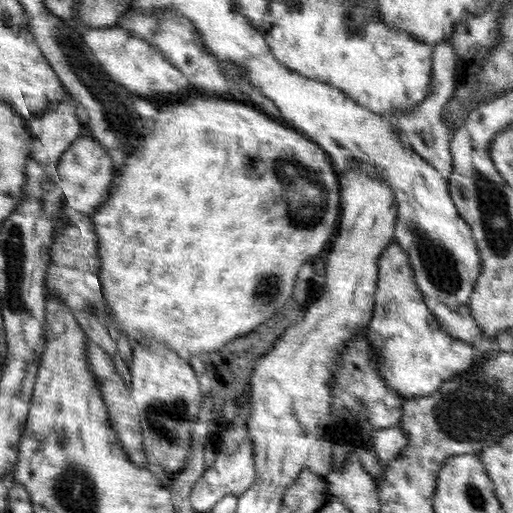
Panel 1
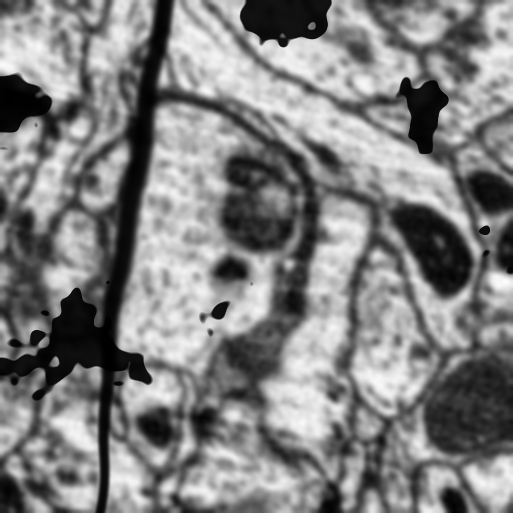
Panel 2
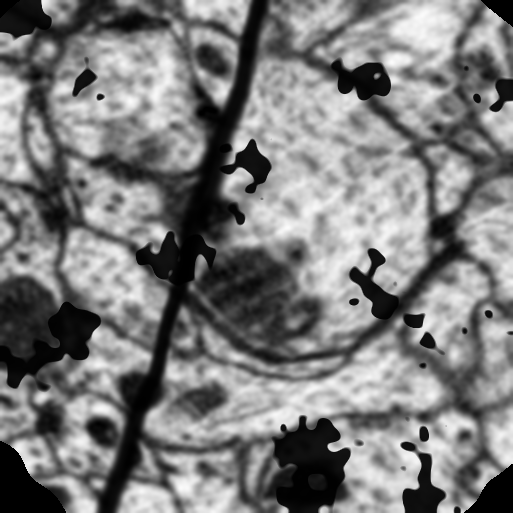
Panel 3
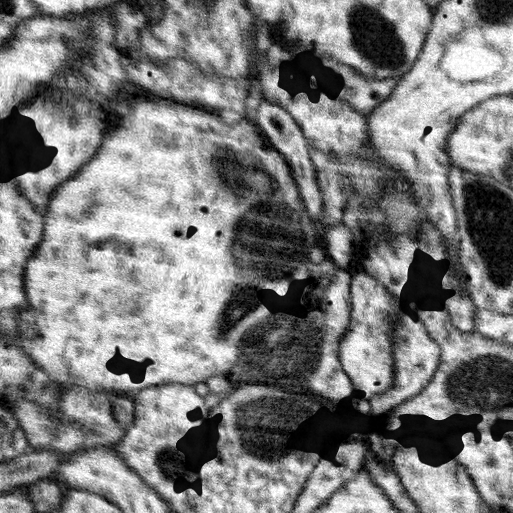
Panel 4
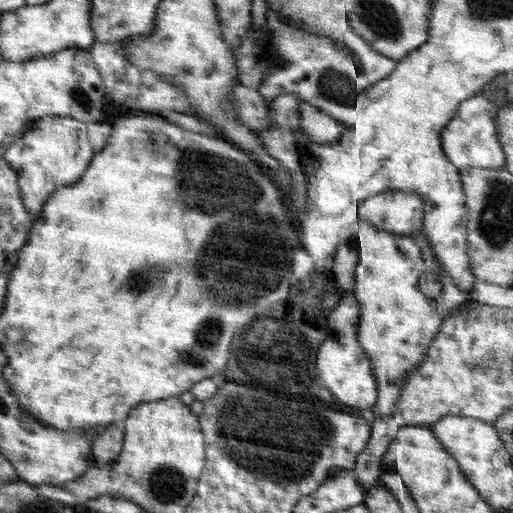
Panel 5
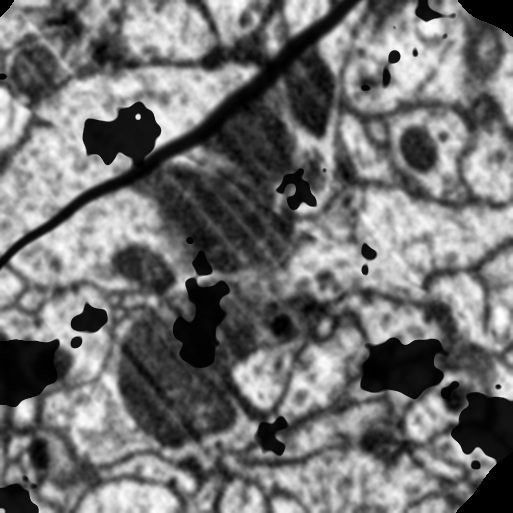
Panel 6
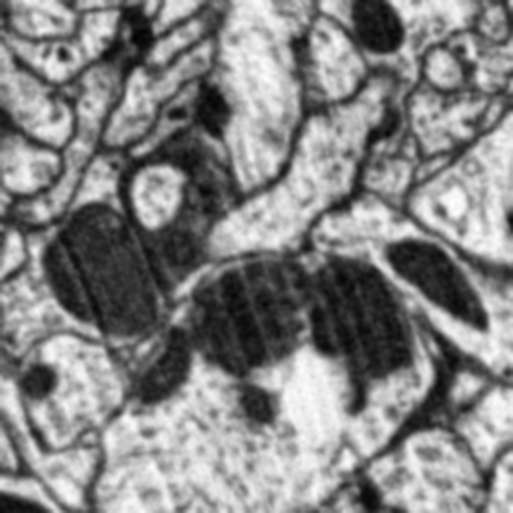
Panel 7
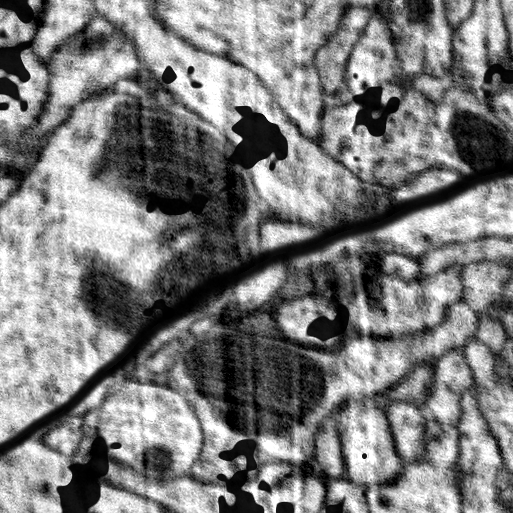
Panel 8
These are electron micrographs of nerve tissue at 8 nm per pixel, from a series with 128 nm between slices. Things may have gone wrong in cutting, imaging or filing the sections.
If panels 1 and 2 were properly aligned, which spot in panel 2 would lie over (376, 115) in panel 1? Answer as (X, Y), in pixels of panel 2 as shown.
(364, 123)

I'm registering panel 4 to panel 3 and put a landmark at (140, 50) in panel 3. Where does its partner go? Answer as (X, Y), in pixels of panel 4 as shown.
(220, 501)

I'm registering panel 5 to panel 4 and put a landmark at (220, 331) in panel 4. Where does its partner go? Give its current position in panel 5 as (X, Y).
(211, 336)

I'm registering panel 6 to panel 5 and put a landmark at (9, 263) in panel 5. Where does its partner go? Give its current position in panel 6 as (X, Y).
(65, 94)

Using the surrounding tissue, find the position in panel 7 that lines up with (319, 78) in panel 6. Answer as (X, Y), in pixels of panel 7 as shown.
(435, 259)

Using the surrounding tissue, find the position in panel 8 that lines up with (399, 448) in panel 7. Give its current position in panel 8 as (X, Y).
(47, 137)

